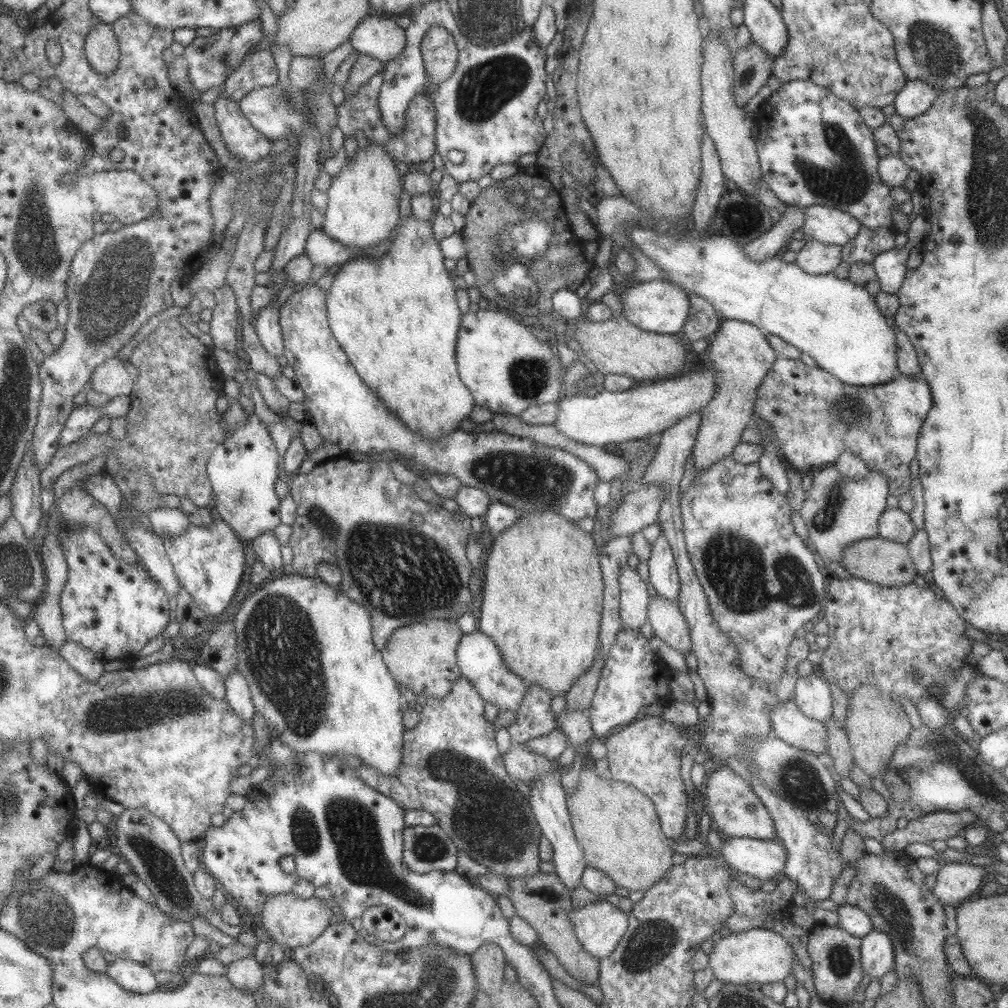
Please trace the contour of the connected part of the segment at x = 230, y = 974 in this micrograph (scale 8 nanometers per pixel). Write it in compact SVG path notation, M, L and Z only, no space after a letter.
M252 955L230 962L227 968L225 977L235 988L244 993L262 991L265 966L257 963Z

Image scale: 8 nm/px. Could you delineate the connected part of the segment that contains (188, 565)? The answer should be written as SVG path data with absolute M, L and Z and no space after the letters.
M213 518L209 526L189 525L185 532L171 539L164 539L165 554L168 556L180 586L191 595L194 603L208 615L221 614L243 576L245 554L241 539L221 518Z

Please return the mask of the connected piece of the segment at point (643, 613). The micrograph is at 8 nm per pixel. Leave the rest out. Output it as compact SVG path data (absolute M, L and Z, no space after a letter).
M622 566L617 575L619 585L618 615L623 628L639 629L648 622L648 602L645 581L637 569Z

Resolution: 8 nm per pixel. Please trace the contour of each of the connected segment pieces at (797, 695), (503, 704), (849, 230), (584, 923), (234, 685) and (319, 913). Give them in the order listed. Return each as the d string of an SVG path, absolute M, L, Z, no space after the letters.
M817 670L797 678L793 687L793 702L803 715L812 720L823 723L832 716L829 684Z
M475 629L471 633L462 634L456 648L456 664L459 667L460 677L465 677L465 680L471 683L473 689L477 691L477 695L483 699L483 703L487 702L487 704L497 706L500 712L510 710L512 713L516 713L518 706L523 701L526 687L517 674L511 673L505 667L503 656L499 655L499 651L491 639Z
M819 204L803 208L803 225L800 229L806 240L821 244L843 246L855 237L862 226L859 221L835 208Z
M601 897L579 909L570 908L568 915L576 940L598 959L615 948L628 925L627 914Z
M231 672L225 677L225 703L233 709L233 714L243 718L247 724L251 724L251 718L255 712L251 702L249 688L245 684L245 678L241 672Z
M292 892L270 896L263 903L259 919L261 926L265 929L269 938L279 943L288 952L307 946L322 935L323 930L333 921L333 912L331 911L331 901L317 897L299 898Z

